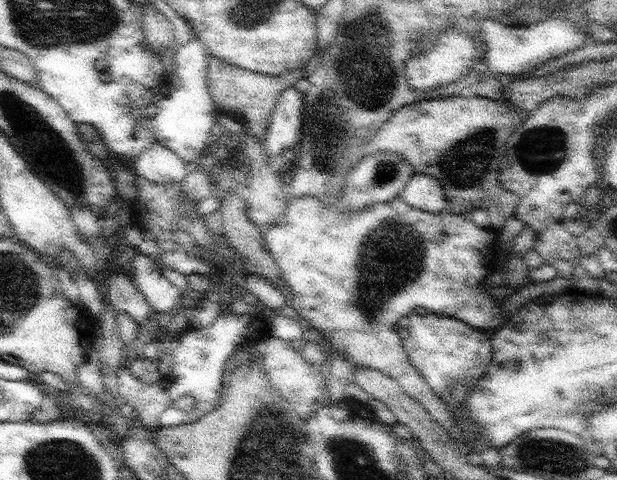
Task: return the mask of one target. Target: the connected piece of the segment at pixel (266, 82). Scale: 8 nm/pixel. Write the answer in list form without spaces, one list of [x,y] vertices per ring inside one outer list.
[[[213,55],[208,56],[208,62],[207,84],[218,109],[240,113],[246,119],[246,124],[252,135],[255,135],[260,140],[261,145],[264,145],[267,138],[266,132],[269,129],[278,98],[285,89],[303,78],[303,74],[306,73],[305,69],[296,69],[282,76],[272,76],[244,70],[237,65],[226,63],[223,59],[213,57]]]

